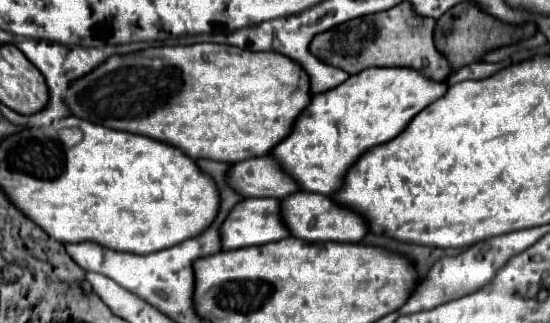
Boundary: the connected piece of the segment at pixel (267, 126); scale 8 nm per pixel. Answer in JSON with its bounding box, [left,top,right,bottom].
[63,44,309,164]

